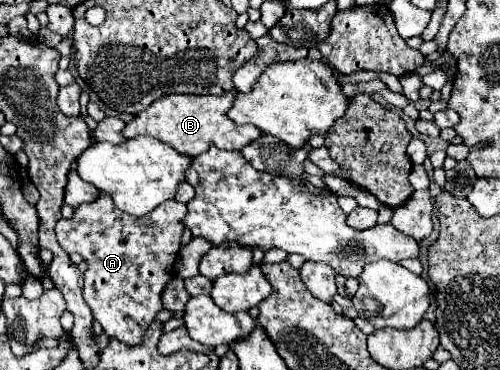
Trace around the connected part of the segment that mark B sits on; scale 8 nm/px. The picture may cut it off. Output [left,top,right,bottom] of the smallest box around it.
[125,90,261,156]

